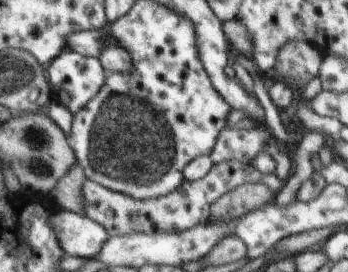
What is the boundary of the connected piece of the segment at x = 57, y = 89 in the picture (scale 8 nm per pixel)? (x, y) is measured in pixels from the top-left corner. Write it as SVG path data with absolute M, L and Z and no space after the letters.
M64 50L48 67L50 89L52 100L61 103L69 109L71 114L77 113L79 109L85 108L85 103L99 93L107 73L101 66L97 57L86 57L71 50Z

